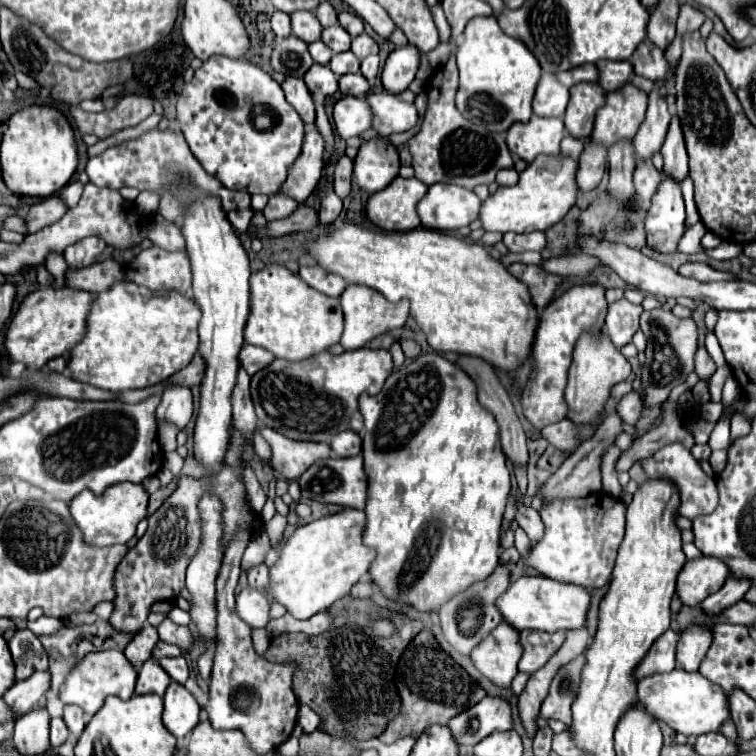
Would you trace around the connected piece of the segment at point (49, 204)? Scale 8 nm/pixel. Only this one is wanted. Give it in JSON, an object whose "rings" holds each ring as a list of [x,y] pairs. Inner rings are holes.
{"rings":[[[51,195],[35,205],[29,207],[27,215],[25,215],[25,225],[27,225],[27,233],[35,233],[47,225],[51,225],[53,221],[57,221],[59,217],[63,217],[63,213],[67,211],[67,207],[63,205],[63,201],[57,195]]]}

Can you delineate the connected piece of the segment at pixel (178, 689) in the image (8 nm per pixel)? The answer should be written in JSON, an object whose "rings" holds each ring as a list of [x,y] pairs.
{"rings":[[[171,681],[163,701],[165,701],[165,711],[163,711],[165,727],[177,739],[189,735],[199,723],[199,711],[201,711],[195,697],[181,683]]]}

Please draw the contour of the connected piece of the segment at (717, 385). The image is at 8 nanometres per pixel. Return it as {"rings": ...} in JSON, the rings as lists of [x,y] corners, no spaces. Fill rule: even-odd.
{"rings":[[[717,369],[709,379],[709,395],[711,395],[713,403],[721,403],[721,389],[723,389],[725,377],[727,377],[727,371],[725,369]]]}

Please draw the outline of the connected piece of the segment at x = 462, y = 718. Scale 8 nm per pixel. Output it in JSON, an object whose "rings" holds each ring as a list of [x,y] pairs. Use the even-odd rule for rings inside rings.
{"rings":[[[485,697],[475,707],[455,715],[447,727],[459,745],[477,745],[493,731],[511,729],[511,707],[503,699]]]}

